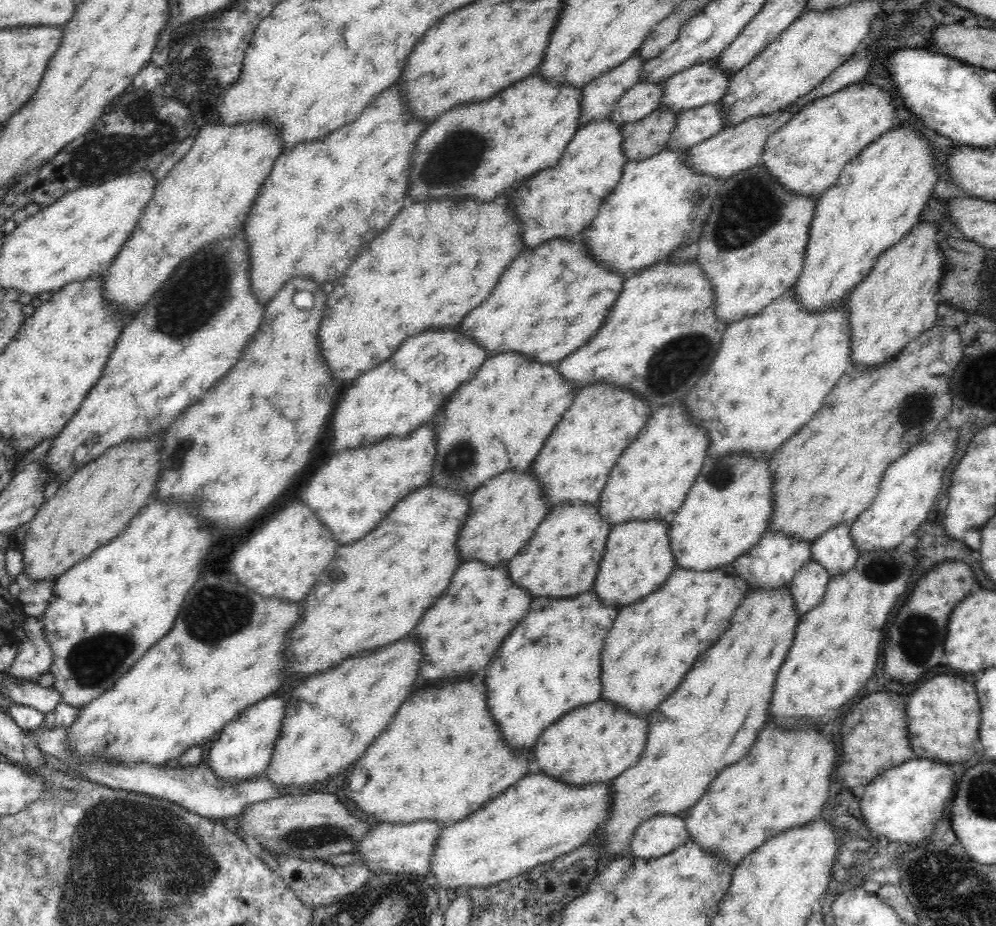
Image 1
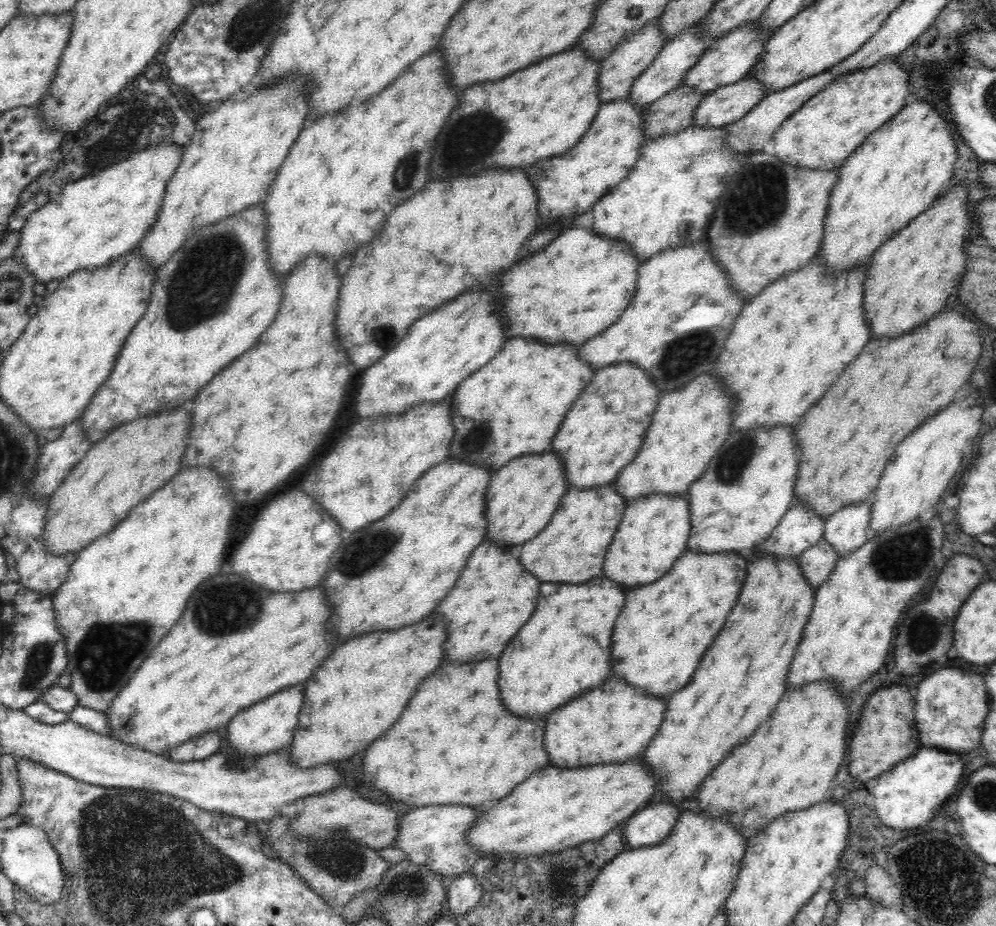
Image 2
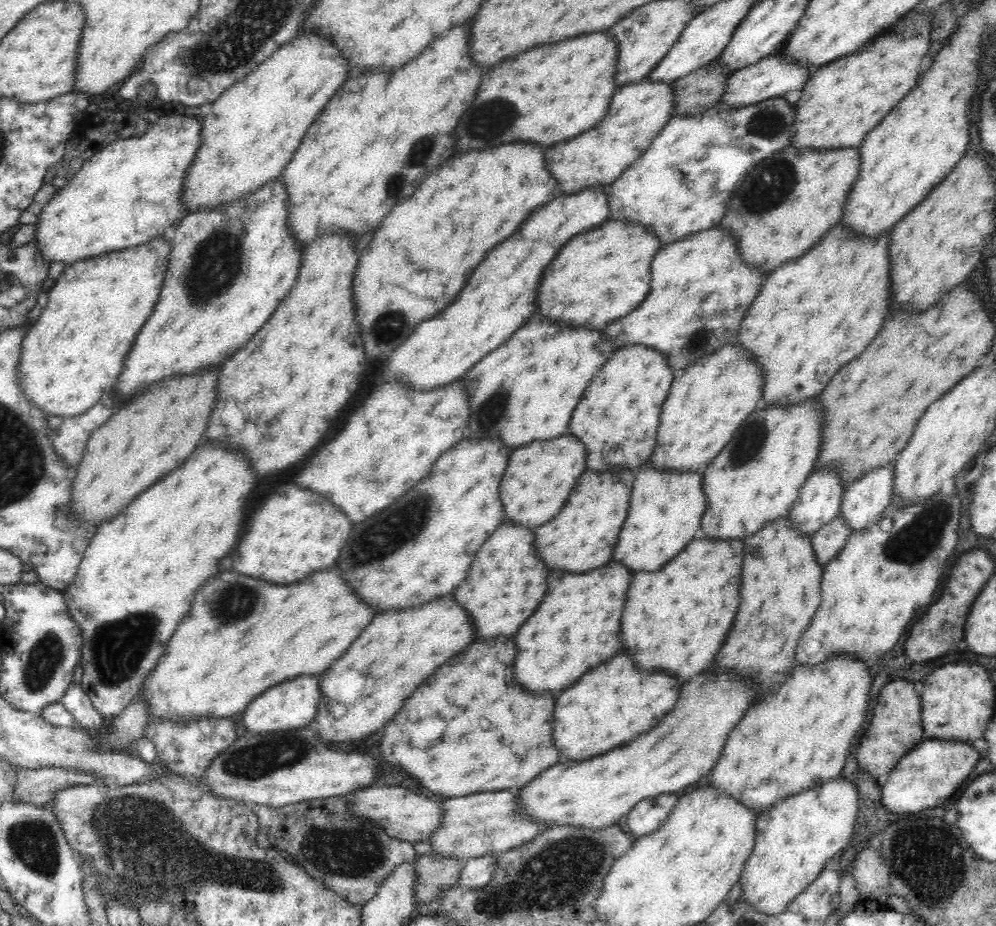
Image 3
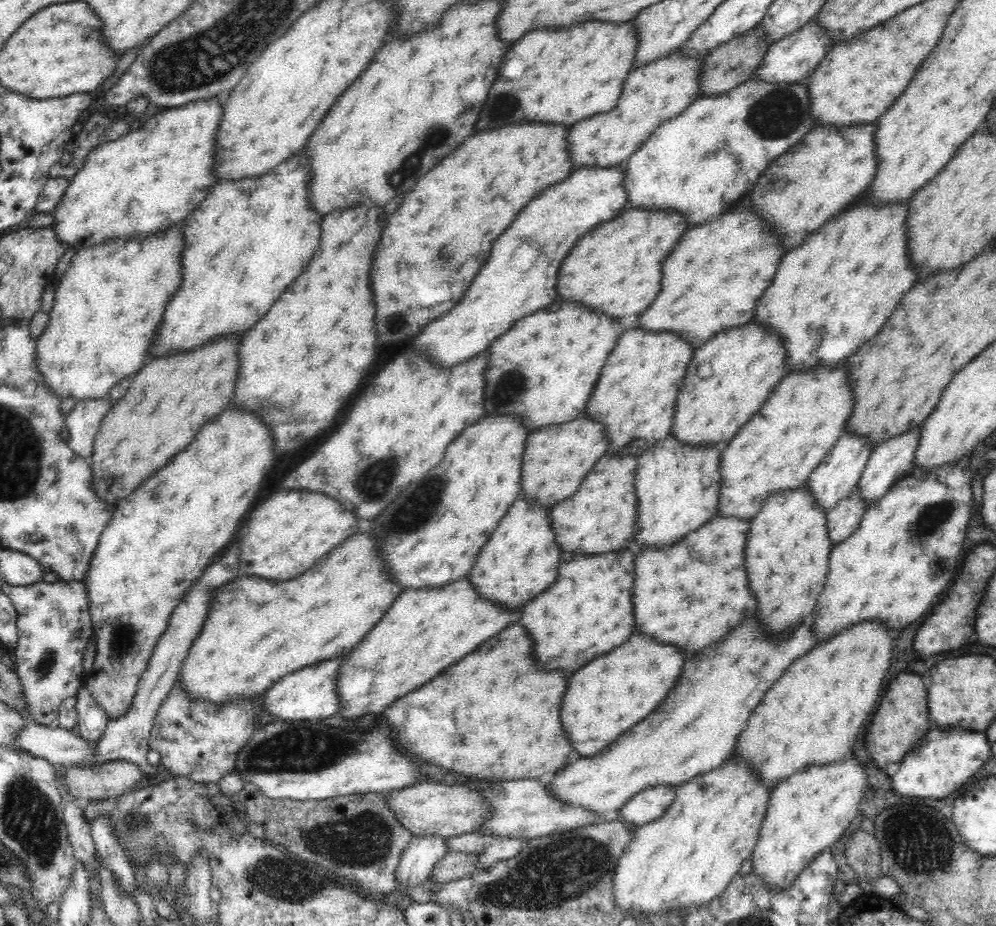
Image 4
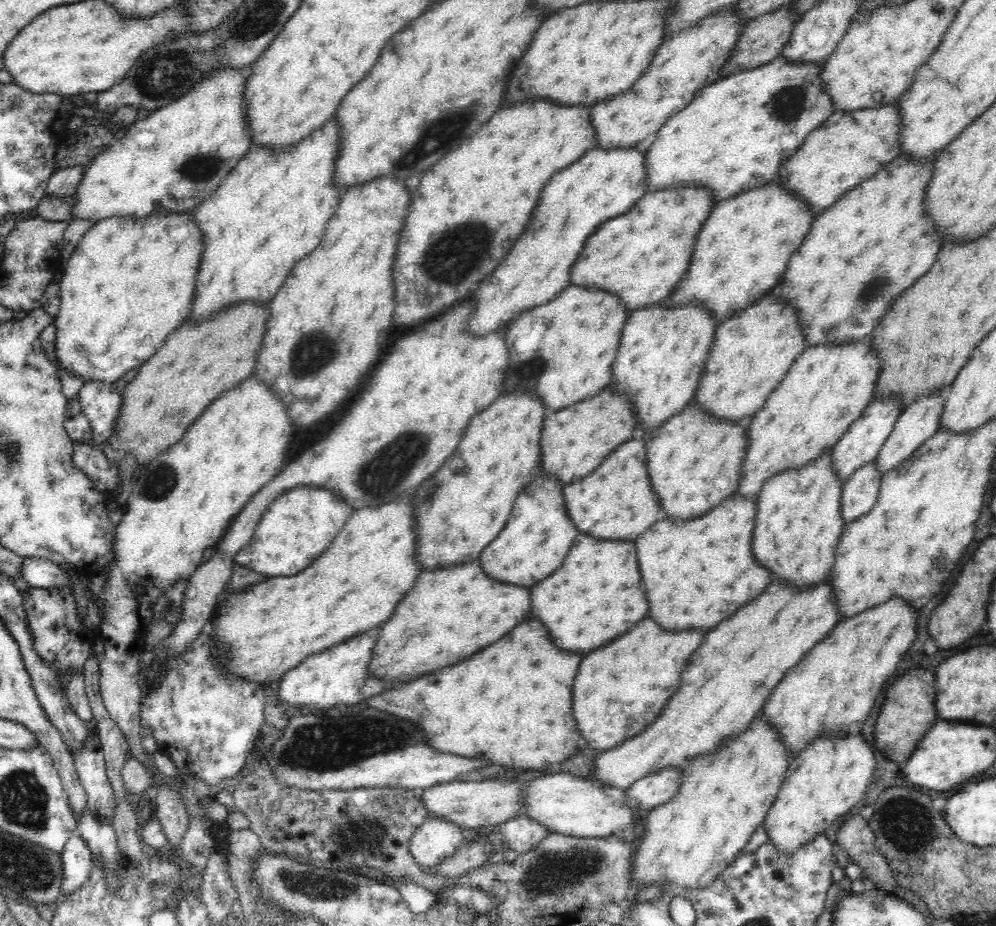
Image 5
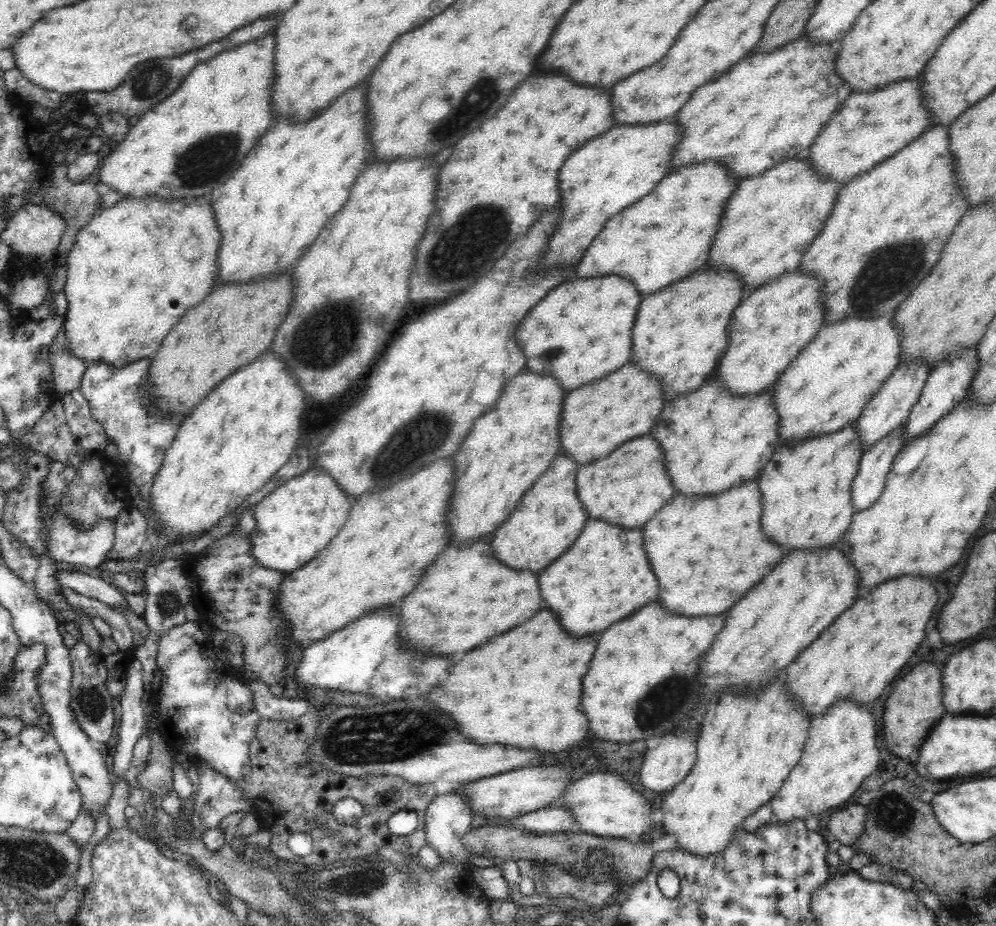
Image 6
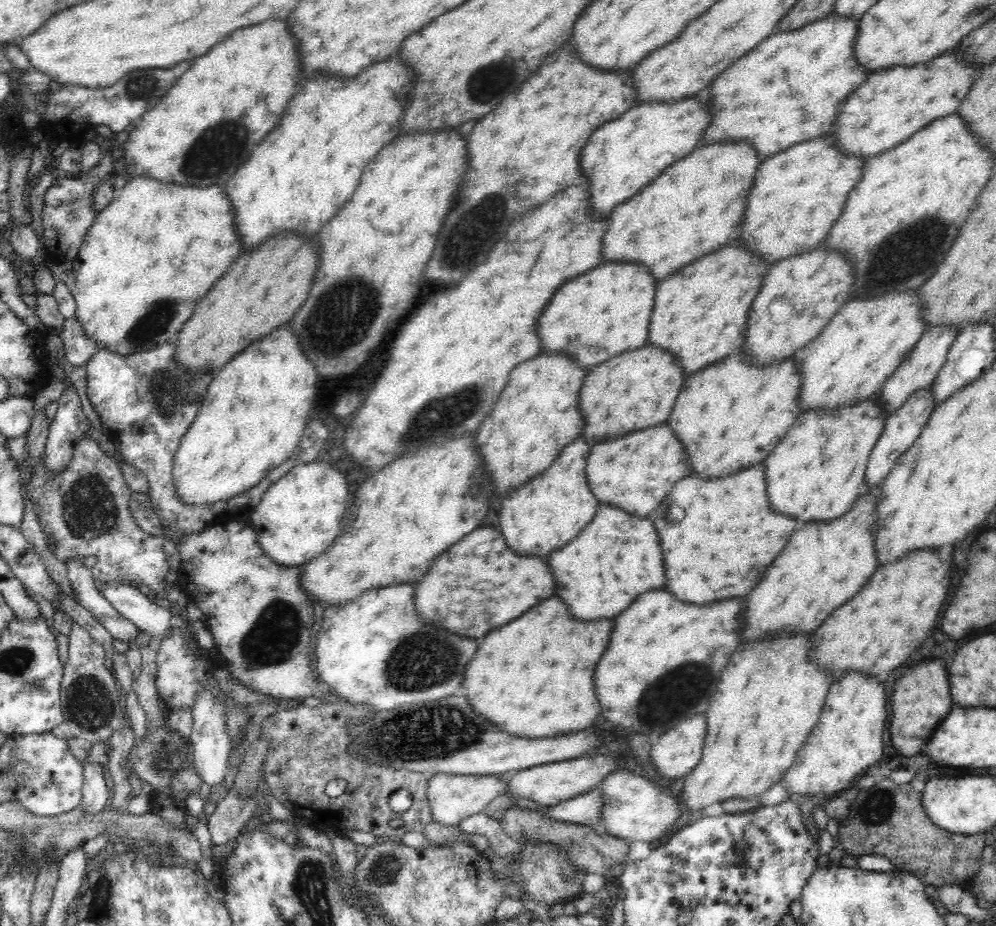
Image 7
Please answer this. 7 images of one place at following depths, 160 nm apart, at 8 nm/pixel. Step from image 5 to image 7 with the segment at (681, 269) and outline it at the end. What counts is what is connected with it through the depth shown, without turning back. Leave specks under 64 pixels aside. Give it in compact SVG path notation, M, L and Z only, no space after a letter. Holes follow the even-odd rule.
M744 142L705 147L695 148L636 196L614 207L607 220L608 236L604 234L600 244L604 260L644 260L648 270L656 272L656 280L664 280L668 272L684 268L696 256L704 256L704 252L736 240L760 162L752 146Z

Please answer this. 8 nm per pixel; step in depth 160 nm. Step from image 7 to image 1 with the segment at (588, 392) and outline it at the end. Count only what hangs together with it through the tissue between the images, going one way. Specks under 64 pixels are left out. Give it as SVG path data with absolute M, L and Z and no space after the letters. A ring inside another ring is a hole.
M504 472L488 480L468 498L468 512L456 542L462 562L480 560L484 564L498 566L498 562L502 564L512 560L512 556L516 556L518 550L524 548L526 540L532 538L534 530L544 520L546 510L548 507L541 486L530 474Z

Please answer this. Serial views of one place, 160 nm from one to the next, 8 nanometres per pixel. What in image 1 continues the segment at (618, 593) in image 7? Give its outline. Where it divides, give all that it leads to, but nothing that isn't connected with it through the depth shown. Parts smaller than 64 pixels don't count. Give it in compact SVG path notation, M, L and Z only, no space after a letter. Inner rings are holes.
M594 592L568 600L532 600L528 616L486 666L488 710L510 748L532 750L544 728L572 708L600 698L600 650L616 614L618 610L604 606Z

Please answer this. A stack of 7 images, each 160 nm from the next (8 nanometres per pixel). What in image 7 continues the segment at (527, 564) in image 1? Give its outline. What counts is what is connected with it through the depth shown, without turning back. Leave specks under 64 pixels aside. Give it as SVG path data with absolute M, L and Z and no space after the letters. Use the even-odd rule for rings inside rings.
M661 424L656 428L634 431L610 440L600 440L600 443L591 446L584 471L589 490L594 492L600 505L606 504L608 500L608 504L616 508L628 508L632 516L648 516L654 508L658 508L664 502L664 498L674 489L676 481L688 477L690 465L680 440L676 439L668 425Z

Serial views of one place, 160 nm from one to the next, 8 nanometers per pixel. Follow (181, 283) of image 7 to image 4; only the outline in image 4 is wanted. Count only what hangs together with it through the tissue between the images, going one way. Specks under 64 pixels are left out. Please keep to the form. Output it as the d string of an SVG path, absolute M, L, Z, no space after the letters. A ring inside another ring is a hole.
M176 225L149 237L110 239L103 245L84 247L74 253L55 289L53 306L46 312L48 324L34 346L38 376L57 398L72 398L75 403L104 398L120 380L134 376L144 367L154 330L162 322L164 306L180 286L180 230L180 225Z

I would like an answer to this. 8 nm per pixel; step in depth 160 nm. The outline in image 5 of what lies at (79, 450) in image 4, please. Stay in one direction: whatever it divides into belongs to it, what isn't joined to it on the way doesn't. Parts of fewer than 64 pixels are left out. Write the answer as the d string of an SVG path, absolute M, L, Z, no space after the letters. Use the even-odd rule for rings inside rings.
M132 370L116 384L88 382L82 386L78 400L80 411L90 424L91 445L100 445L110 439L118 419L118 408L124 388L136 377L136 374L137 370Z

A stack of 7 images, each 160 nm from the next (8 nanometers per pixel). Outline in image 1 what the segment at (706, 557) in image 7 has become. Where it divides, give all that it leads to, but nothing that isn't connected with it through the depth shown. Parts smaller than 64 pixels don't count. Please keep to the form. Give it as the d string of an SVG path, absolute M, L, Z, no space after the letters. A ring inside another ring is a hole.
M730 564L714 572L690 572L676 568L658 592L646 596L638 604L622 608L602 648L602 698L610 704L616 704L618 708L626 708L636 716L648 716L660 702L666 700L666 696L678 688L696 658L726 632L734 610L746 596L746 590L746 582L734 572Z

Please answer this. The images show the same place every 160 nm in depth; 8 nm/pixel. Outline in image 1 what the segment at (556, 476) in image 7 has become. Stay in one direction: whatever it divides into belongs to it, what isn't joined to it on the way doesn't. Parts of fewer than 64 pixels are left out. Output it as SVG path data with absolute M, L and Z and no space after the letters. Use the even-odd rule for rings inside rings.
M478 560L464 562L452 576L446 592L418 622L416 640L422 648L420 678L442 684L444 678L464 678L484 672L500 642L530 610L530 596L514 586L504 568L490 568Z

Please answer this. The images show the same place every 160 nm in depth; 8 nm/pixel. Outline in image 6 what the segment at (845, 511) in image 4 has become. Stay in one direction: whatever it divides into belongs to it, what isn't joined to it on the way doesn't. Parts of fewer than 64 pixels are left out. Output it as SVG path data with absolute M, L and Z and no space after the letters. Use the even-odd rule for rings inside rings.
M904 424L861 456L851 484L854 512L870 508L881 496L891 464L902 447L902 434Z

